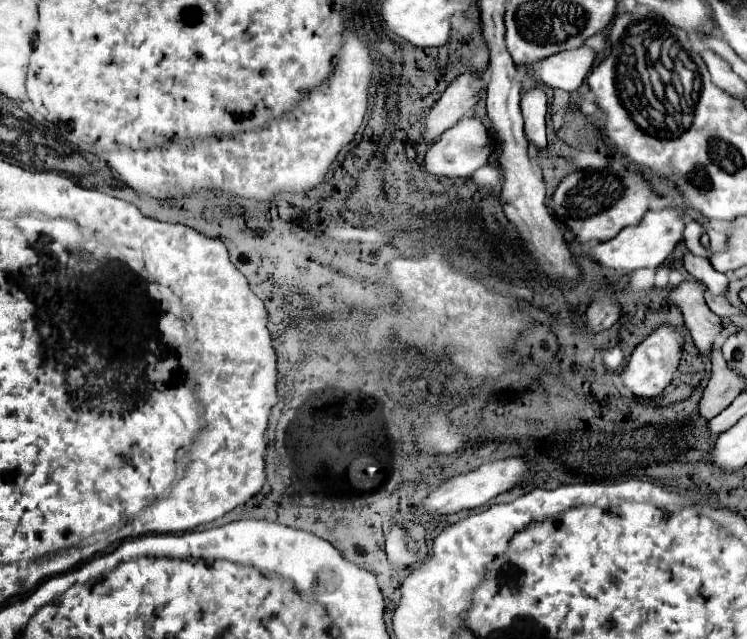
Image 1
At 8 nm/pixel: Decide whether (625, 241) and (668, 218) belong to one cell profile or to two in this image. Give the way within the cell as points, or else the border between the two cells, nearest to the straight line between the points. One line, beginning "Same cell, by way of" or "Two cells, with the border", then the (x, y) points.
Same cell, by way of (646, 235)

